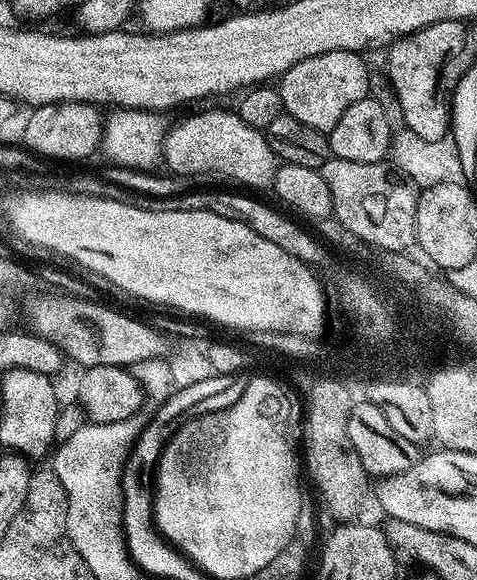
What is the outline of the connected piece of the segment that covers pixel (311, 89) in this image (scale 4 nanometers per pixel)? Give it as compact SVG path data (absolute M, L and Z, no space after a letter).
M337 50L300 60L300 64L288 68L276 86L282 97L283 111L300 120L300 124L308 124L308 128L323 132L336 128L336 120L344 116L345 110L371 93L370 70L362 58L365 57L353 50Z

